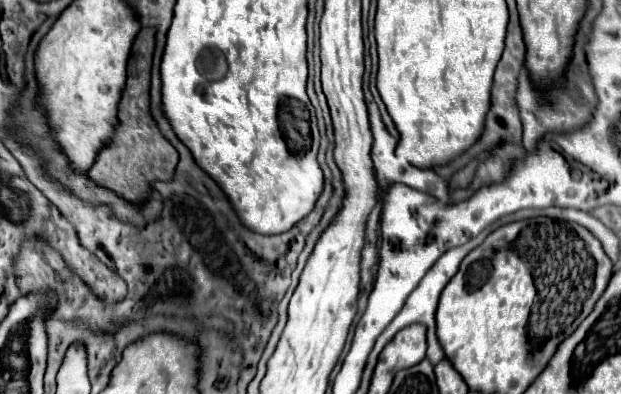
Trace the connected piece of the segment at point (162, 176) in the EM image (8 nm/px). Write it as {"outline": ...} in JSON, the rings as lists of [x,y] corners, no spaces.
{"outline":[[[144,27],[136,35],[128,59],[128,81],[118,105],[118,125],[114,129],[112,139],[100,149],[92,169],[88,171],[90,179],[98,181],[104,187],[110,187],[118,195],[124,195],[124,199],[134,203],[142,203],[148,197],[150,183],[170,181],[178,163],[178,151],[160,133],[150,113],[150,67],[154,43],[156,43],[154,27]]]}

